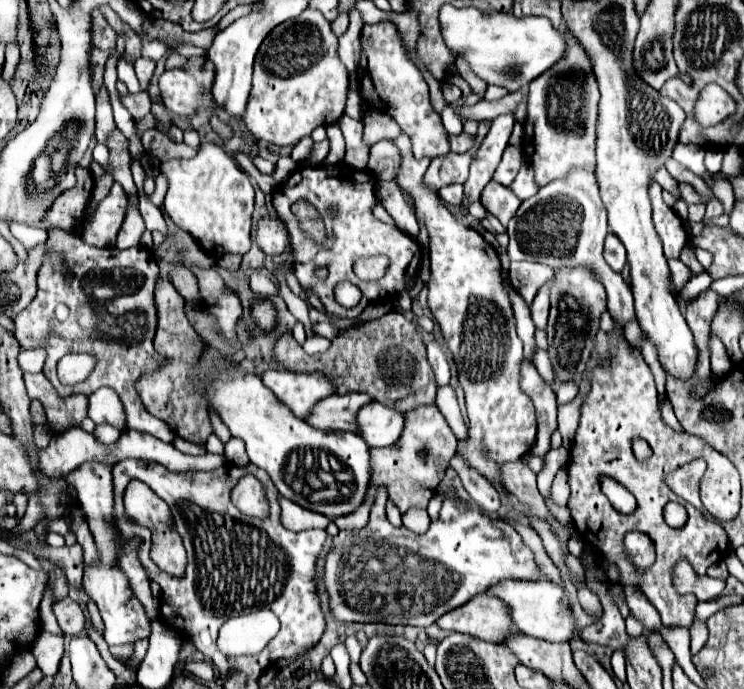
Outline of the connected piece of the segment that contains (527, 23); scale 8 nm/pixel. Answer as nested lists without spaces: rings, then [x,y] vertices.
[[[445,4],[439,12],[439,22],[441,22],[441,34],[445,44],[457,54],[465,56],[465,60],[471,64],[473,72],[481,76],[487,84],[497,84],[507,88],[509,92],[515,92],[517,88],[525,88],[531,80],[541,76],[541,72],[549,70],[553,64],[565,56],[565,38],[557,28],[553,28],[549,18],[541,16],[527,16],[527,18],[515,18],[513,14],[483,14],[475,8],[453,8]]]

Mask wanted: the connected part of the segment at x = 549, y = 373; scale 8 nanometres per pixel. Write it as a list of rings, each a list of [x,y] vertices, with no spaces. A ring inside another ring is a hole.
[[[545,350],[535,352],[535,368],[537,368],[537,372],[541,372],[541,378],[555,390],[555,384],[557,384],[555,382],[555,372],[553,372],[553,364],[551,364]]]

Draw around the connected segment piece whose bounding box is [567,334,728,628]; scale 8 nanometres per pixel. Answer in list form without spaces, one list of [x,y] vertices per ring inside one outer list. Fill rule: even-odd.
[[[607,334],[603,336],[603,342],[597,340],[597,346],[595,346],[595,354],[597,354],[597,364],[595,368],[587,368],[583,372],[583,380],[589,380],[591,384],[591,390],[585,394],[583,402],[581,402],[581,418],[579,418],[579,428],[577,428],[577,434],[575,434],[575,442],[573,442],[573,448],[571,448],[571,458],[569,458],[569,466],[567,466],[567,472],[569,472],[569,488],[571,488],[571,496],[569,496],[569,514],[577,526],[577,532],[579,532],[579,524],[585,524],[585,530],[583,530],[583,536],[585,536],[585,542],[591,544],[591,546],[597,546],[599,552],[605,552],[605,556],[609,560],[613,560],[617,564],[617,568],[621,570],[621,584],[627,586],[627,584],[633,584],[633,586],[639,586],[643,590],[643,594],[649,598],[649,602],[653,602],[653,606],[659,610],[661,614],[661,620],[665,626],[691,626],[693,618],[695,618],[695,606],[697,606],[697,598],[693,594],[685,594],[685,596],[679,596],[671,584],[671,568],[675,566],[675,562],[679,558],[687,558],[691,562],[691,566],[695,568],[697,574],[705,574],[707,568],[715,562],[719,562],[722,558],[721,552],[723,548],[728,548],[728,538],[726,537],[723,526],[715,520],[707,520],[703,512],[697,512],[697,508],[693,508],[691,504],[687,504],[685,500],[681,500],[667,484],[665,484],[665,474],[669,474],[669,466],[681,466],[683,464],[683,458],[685,454],[693,454],[693,450],[697,450],[697,442],[693,442],[695,438],[691,434],[679,434],[675,432],[673,428],[669,428],[661,416],[659,416],[659,396],[657,396],[657,390],[655,390],[655,382],[653,382],[653,374],[649,370],[649,366],[645,364],[641,352],[629,344],[619,344],[617,348],[615,346],[609,346],[609,340],[607,340]],[[633,436],[641,436],[649,442],[653,454],[649,460],[643,460],[643,462],[637,462],[637,458],[633,456],[631,452],[631,438]],[[599,476],[611,476],[615,478],[617,482],[623,482],[625,488],[637,498],[637,510],[631,512],[631,514],[621,514],[617,512],[607,496],[601,492],[601,486],[599,486]],[[669,500],[675,500],[675,502],[681,502],[685,504],[687,512],[689,512],[689,520],[683,528],[671,528],[665,524],[663,520],[663,508]],[[632,530],[639,530],[639,532],[645,532],[657,546],[657,558],[655,558],[655,564],[651,568],[647,568],[645,572],[641,572],[641,575],[633,573],[632,563],[628,558],[624,549],[623,538],[624,535]]]

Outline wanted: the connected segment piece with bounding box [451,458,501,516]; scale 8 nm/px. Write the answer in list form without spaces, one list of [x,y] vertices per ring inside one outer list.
[[[451,460],[451,466],[453,470],[457,470],[465,490],[469,492],[469,496],[473,498],[473,502],[485,510],[489,516],[495,516],[501,502],[499,502],[499,494],[497,490],[479,474],[479,472],[473,472],[473,468],[469,468],[469,464],[465,464],[465,460]]]

